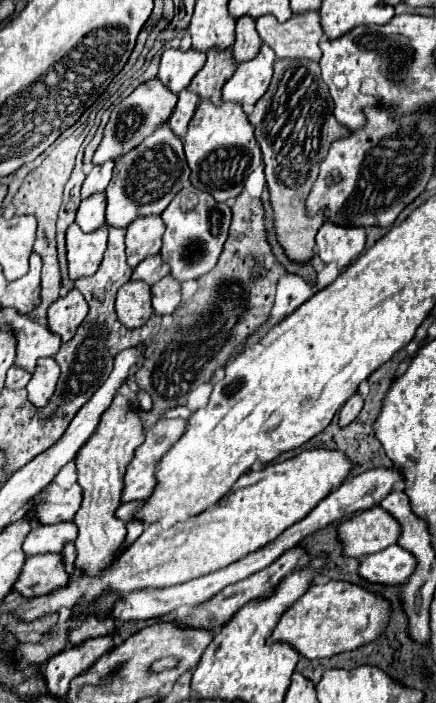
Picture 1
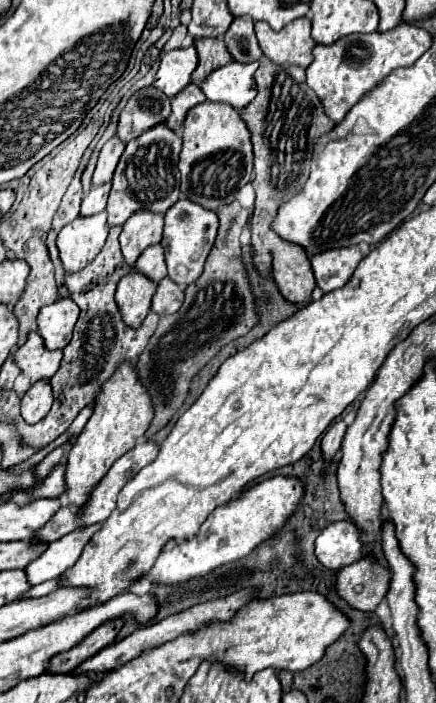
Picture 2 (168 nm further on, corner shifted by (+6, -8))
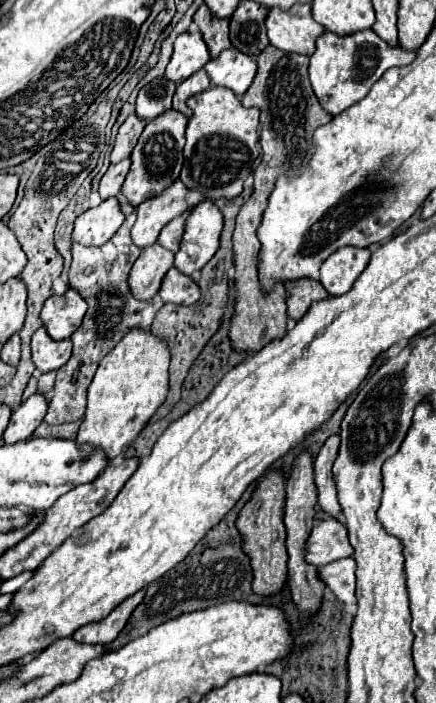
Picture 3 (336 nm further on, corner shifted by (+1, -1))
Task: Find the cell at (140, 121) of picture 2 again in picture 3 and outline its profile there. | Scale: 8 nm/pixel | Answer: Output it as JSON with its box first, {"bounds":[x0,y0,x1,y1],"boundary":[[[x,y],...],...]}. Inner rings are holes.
{"bounds":[137,78,175,120],"boundary":[[[155,78],[139,90],[137,114],[143,120],[153,120],[171,108],[171,98],[175,92],[175,82],[167,78]]]}

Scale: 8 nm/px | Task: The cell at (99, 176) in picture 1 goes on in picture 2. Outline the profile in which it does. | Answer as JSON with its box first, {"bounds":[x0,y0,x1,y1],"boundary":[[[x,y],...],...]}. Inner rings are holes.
{"bounds":[92,137,124,185],"boundary":[[[112,137],[110,141],[104,143],[102,151],[100,151],[100,157],[98,157],[98,165],[96,165],[96,171],[94,171],[94,177],[92,177],[92,185],[100,185],[102,181],[110,181],[112,179],[112,173],[118,165],[118,159],[120,155],[124,153],[124,143],[118,139],[118,137]]]}

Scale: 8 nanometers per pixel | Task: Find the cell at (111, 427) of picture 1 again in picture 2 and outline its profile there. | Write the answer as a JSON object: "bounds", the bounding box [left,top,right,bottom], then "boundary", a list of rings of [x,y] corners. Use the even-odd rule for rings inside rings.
{"bounds":[66,361,154,507],"boundary":[[[124,361],[102,383],[98,395],[94,397],[92,415],[70,449],[66,463],[66,485],[68,485],[66,497],[72,507],[82,507],[86,503],[90,489],[94,489],[94,485],[108,473],[108,469],[116,459],[120,459],[126,451],[130,451],[136,445],[138,435],[146,433],[152,417],[154,417],[154,405],[150,393],[140,383],[136,365]]]}

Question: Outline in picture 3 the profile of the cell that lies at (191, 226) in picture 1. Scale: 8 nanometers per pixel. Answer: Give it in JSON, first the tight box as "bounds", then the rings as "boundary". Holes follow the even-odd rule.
{"bounds":[175,200,223,276],"boundary":[[[201,200],[193,206],[185,220],[179,252],[175,254],[175,268],[187,276],[201,270],[219,248],[221,228],[223,216],[211,200]]]}

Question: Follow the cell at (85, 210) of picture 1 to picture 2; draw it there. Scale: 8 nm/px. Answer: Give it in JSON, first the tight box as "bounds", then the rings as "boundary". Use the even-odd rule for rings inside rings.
{"bounds":[82,183,110,217],"boundary":[[[102,183],[90,189],[90,193],[82,199],[82,217],[88,217],[92,213],[100,213],[106,209],[106,201],[108,201],[108,193],[110,193],[110,183]]]}

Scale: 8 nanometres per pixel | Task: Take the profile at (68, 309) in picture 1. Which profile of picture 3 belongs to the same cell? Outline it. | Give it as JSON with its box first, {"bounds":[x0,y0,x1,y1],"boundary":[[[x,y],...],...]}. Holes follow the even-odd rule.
{"bounds":[41,288,85,340],"boundary":[[[69,288],[63,296],[47,298],[41,310],[41,320],[51,338],[67,340],[73,334],[73,330],[81,326],[85,310],[85,300],[79,296],[77,290]]]}

